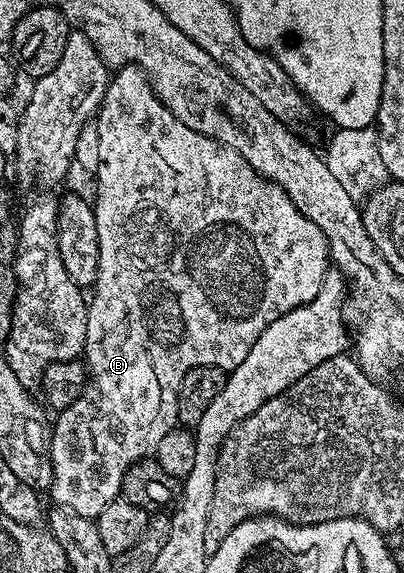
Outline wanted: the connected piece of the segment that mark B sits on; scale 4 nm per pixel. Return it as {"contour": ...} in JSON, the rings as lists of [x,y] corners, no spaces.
{"contour":[[[126,64],[124,68],[116,69],[112,73],[95,120],[99,128],[99,160],[95,173],[97,200],[94,199],[92,205],[95,226],[99,230],[99,274],[88,301],[87,334],[83,353],[87,379],[81,396],[75,398],[71,406],[56,413],[57,420],[55,416],[49,451],[53,463],[52,503],[58,508],[66,508],[90,518],[97,517],[107,507],[107,502],[122,495],[125,475],[131,465],[152,457],[163,434],[178,427],[177,395],[183,374],[204,364],[213,364],[226,370],[239,366],[269,323],[315,298],[326,272],[331,268],[325,232],[319,230],[319,226],[315,226],[311,218],[307,218],[297,209],[295,202],[291,202],[280,184],[274,184],[260,176],[234,148],[228,148],[218,140],[191,130],[191,126],[183,126],[183,122],[179,122],[179,118],[175,118],[175,114],[171,114],[167,105],[153,93],[148,74],[136,64]]]}

